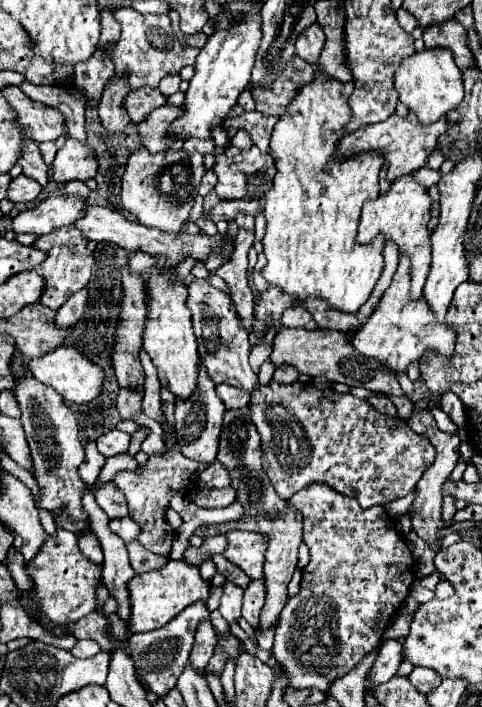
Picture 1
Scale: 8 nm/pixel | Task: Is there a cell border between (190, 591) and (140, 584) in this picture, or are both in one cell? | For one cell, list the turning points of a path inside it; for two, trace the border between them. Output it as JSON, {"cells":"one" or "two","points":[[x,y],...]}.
{"cells":"one","points":[[162,589]]}

